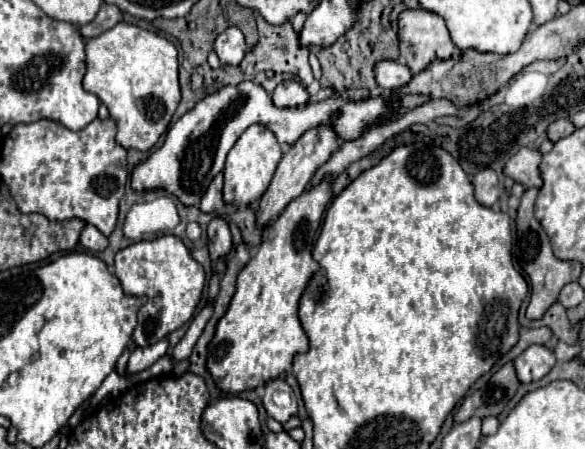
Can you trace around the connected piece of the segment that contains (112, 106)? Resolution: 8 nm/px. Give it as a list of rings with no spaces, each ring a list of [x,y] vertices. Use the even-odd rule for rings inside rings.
[[[120,22],[94,38],[84,38],[84,46],[84,90],[94,92],[106,104],[110,118],[118,124],[118,144],[126,150],[152,148],[162,132],[166,132],[180,102],[178,52],[174,44],[150,30]]]

